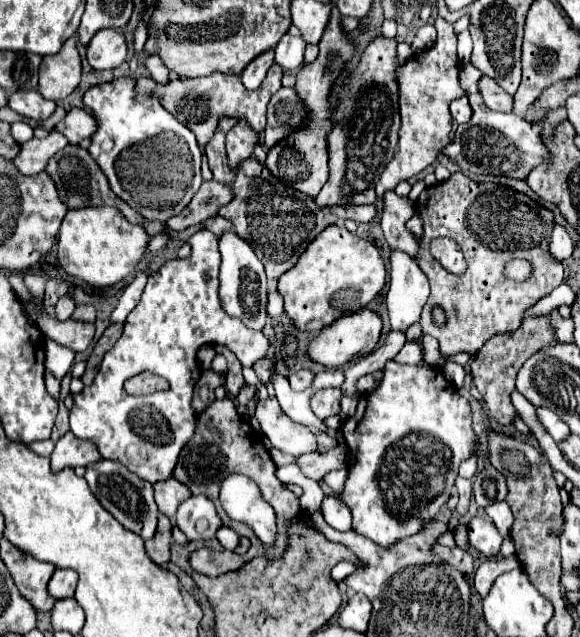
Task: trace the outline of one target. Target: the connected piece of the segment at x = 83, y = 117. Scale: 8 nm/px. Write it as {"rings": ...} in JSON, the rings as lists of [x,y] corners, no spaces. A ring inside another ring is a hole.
{"rings":[[[72,107],[66,117],[56,125],[56,131],[60,131],[72,145],[78,145],[82,139],[90,137],[96,131],[96,121],[84,109]]]}

